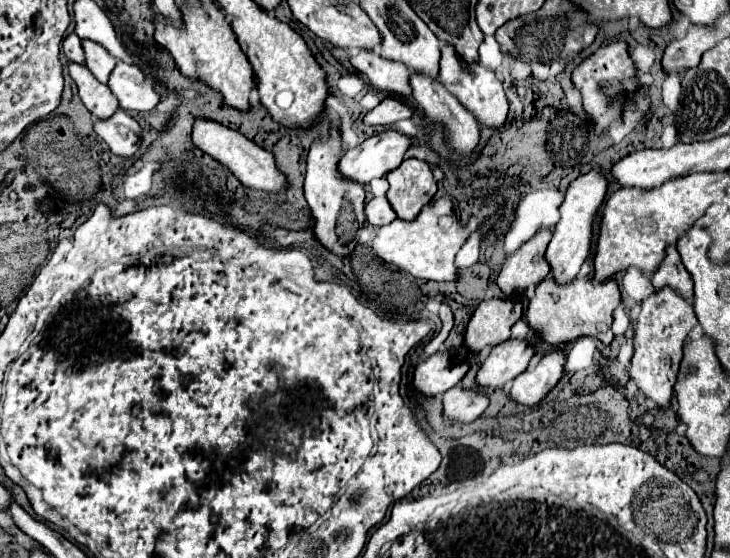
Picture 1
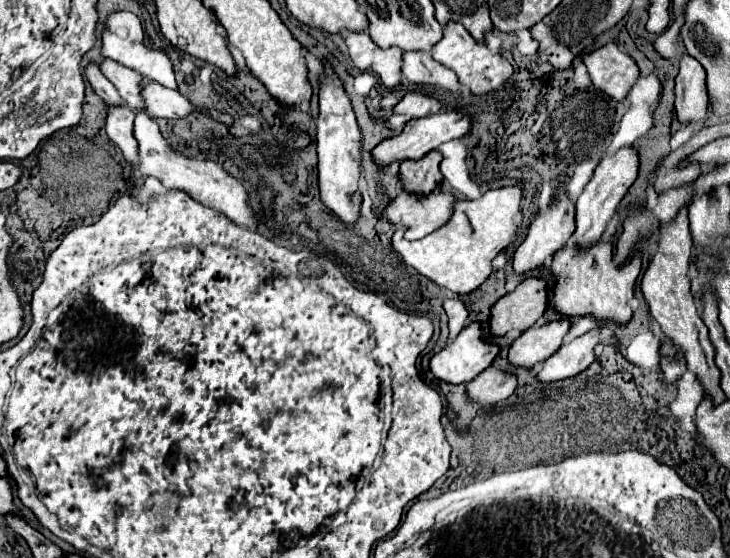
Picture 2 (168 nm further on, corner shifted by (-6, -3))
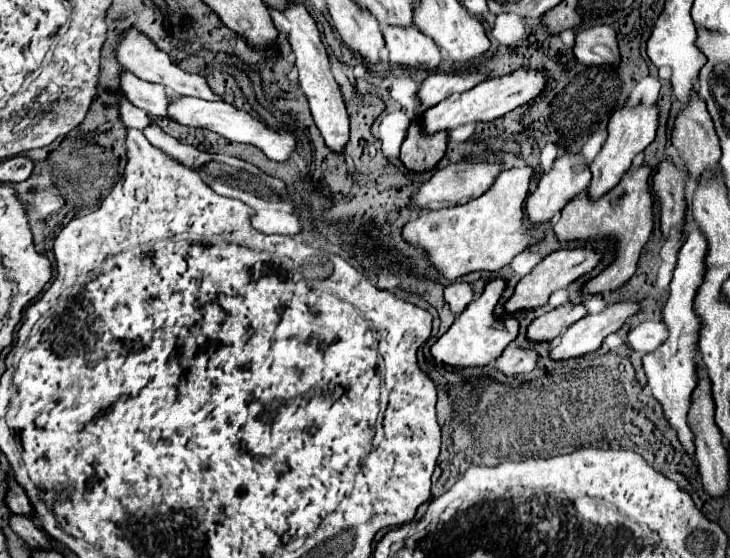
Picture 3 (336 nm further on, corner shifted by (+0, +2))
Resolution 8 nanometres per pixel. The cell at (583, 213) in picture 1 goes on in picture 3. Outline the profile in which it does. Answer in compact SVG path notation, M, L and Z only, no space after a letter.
M625 104L623 108L619 108L617 112L613 112L611 120L609 120L609 136L601 148L601 152L595 156L595 160L591 162L591 186L589 186L589 196L591 198L599 198L603 192L609 192L613 186L619 184L621 176L631 168L633 158L645 150L653 140L655 140L655 132L659 126L659 108L657 104Z

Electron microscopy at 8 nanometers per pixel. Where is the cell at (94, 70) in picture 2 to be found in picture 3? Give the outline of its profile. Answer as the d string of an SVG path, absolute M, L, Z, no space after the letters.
M119 96L119 102L121 102L121 120L125 122L127 128L145 130L149 124L153 124L153 118L141 112L137 106L133 106L125 96Z

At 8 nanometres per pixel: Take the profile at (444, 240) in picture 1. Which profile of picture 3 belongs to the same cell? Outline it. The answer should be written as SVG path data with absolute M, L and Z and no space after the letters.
M515 166L505 170L497 182L479 198L453 208L431 210L411 220L403 228L403 238L427 250L431 264L447 278L457 280L475 270L497 272L509 266L511 260L531 248L535 242L545 238L539 226L525 226L523 222L523 200L529 192L533 168Z

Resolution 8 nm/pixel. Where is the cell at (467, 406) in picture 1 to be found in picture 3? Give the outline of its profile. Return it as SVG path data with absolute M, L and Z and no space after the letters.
M509 346L501 354L501 358L497 358L495 364L505 376L515 376L519 372L531 372L537 366L537 358L539 354L533 348L525 350L525 348Z

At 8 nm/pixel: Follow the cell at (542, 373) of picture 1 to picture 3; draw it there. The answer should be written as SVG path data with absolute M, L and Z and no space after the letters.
M617 302L607 306L599 314L589 314L581 318L573 326L569 326L565 334L559 336L557 344L553 344L551 358L565 360L595 352L605 336L617 332L637 312L641 312L639 302Z

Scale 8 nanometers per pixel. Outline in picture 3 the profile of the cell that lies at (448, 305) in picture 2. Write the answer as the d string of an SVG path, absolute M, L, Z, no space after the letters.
M451 282L445 288L445 300L455 314L461 314L465 306L473 300L473 288L467 282Z

